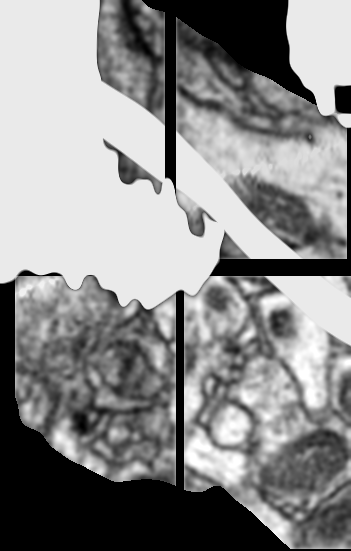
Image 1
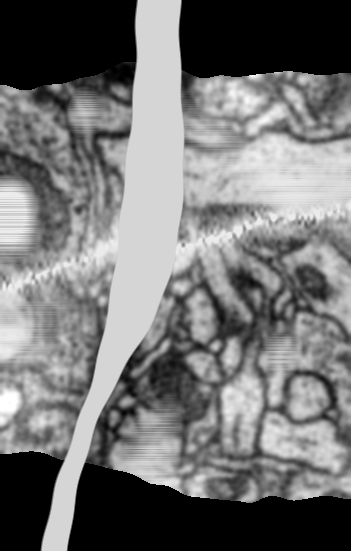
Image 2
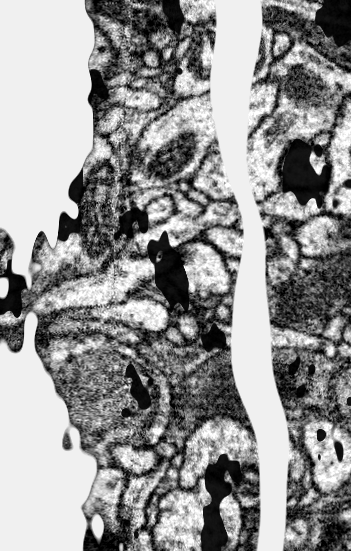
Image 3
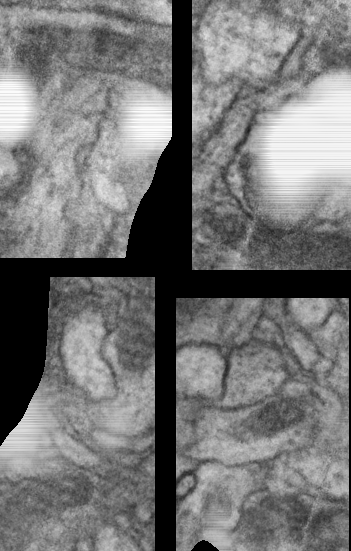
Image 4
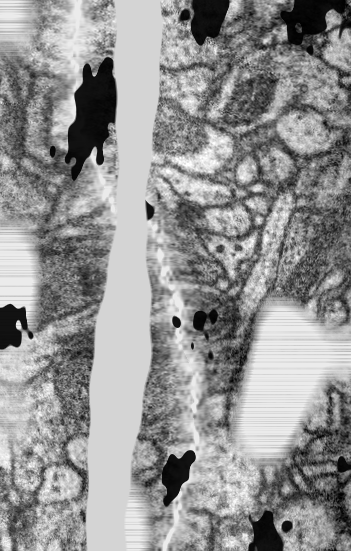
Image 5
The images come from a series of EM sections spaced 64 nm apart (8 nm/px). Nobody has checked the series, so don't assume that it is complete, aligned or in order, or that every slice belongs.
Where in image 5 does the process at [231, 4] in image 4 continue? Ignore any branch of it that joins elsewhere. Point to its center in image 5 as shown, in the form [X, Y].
[228, 469]

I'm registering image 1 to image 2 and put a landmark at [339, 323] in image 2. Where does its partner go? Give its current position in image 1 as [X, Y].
[291, 373]

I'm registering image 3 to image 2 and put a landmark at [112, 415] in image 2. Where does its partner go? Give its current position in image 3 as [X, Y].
[341, 353]

